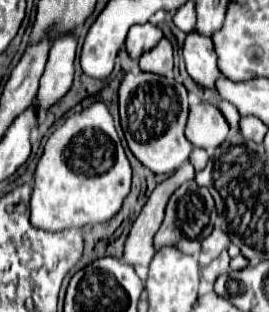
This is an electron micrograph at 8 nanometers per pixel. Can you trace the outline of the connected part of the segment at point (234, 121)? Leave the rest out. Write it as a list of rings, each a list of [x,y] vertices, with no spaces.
[[[221,101],[221,103],[219,103],[219,107],[221,107],[221,111],[223,111],[223,115],[225,115],[227,123],[229,123],[235,131],[239,131],[239,119],[241,119],[239,111],[237,111],[231,103],[227,103],[227,101]]]

